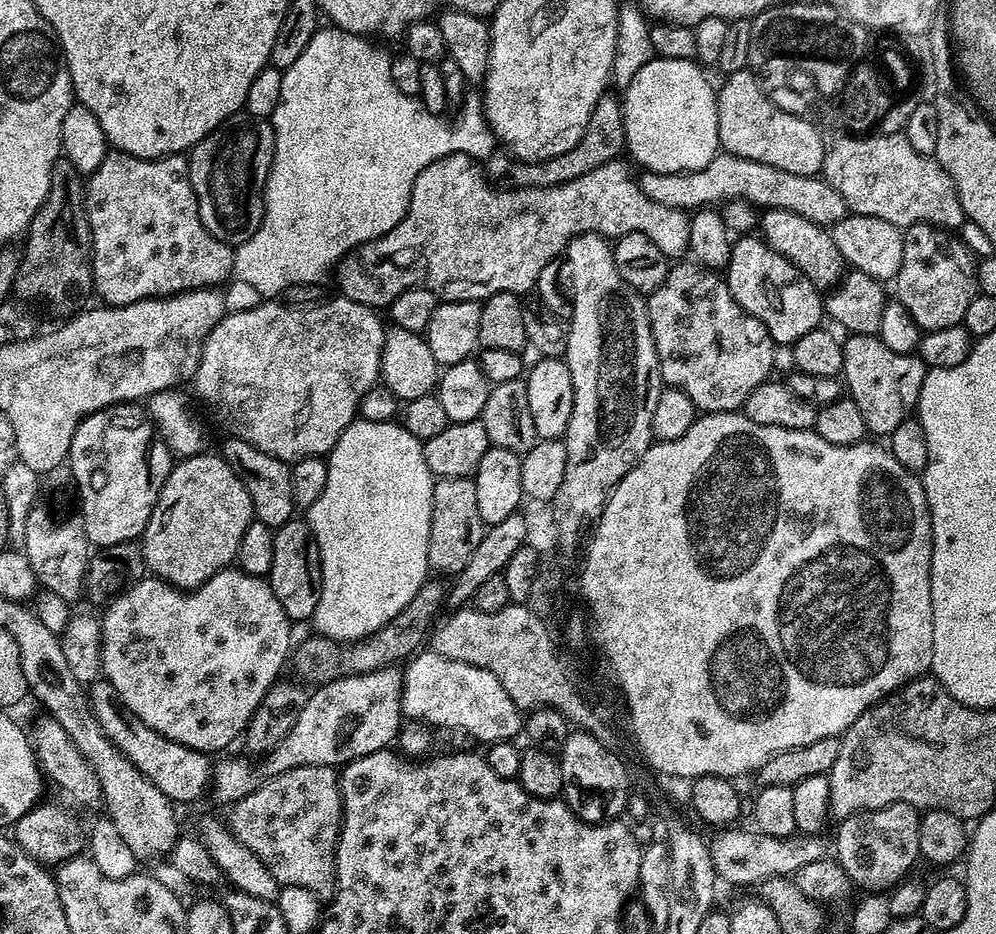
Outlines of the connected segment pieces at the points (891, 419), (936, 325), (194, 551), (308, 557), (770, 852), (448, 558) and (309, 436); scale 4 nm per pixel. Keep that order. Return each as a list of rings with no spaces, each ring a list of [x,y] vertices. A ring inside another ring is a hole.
[[[849,335],[847,339],[843,341],[842,373],[847,395],[858,406],[858,410],[862,410],[862,418],[866,418],[866,426],[873,437],[891,437],[902,426],[904,419],[916,412],[926,365],[919,355],[890,350],[890,346],[886,346],[879,335]]]
[[[912,224],[904,232],[902,266],[894,281],[894,296],[910,310],[924,332],[963,324],[966,309],[978,295],[976,264],[967,246],[956,236],[959,235],[934,224]]]
[[[201,454],[197,456],[189,456],[181,459],[179,462],[173,463],[172,473],[166,478],[166,482],[160,491],[158,502],[154,506],[154,510],[150,514],[150,522],[146,526],[142,537],[142,547],[145,556],[145,566],[147,571],[153,577],[159,578],[166,584],[172,585],[174,588],[181,590],[195,590],[201,588],[214,574],[218,574],[221,570],[229,567],[236,559],[236,551],[242,542],[242,534],[246,534],[246,530],[254,522],[252,515],[252,503],[250,502],[250,494],[246,494],[246,486],[242,486],[242,482],[238,478],[238,474],[234,474],[234,470],[230,470],[230,466],[224,461],[223,456],[219,454]]]
[[[307,519],[287,520],[274,532],[274,562],[268,571],[267,581],[272,585],[282,610],[286,610],[288,619],[293,622],[311,621],[318,610],[318,598],[322,590],[322,566],[320,565],[320,547],[314,538],[314,530]]]
[[[724,828],[715,839],[709,843],[711,858],[717,877],[724,883],[744,886],[759,885],[760,882],[776,876],[794,876],[798,870],[812,862],[827,857],[824,838],[819,835],[793,833],[791,836],[778,837],[760,833],[756,830],[738,830],[739,828]]]
[[[437,479],[434,483],[434,502],[432,503],[432,522],[430,524],[430,550],[428,567],[441,577],[456,578],[466,569],[467,563],[478,549],[478,544],[486,531],[484,519],[478,514],[478,494],[471,479]]]
[[[343,294],[337,295],[337,300],[328,300],[325,304],[314,305],[313,308],[291,308],[288,304],[276,303],[280,302],[263,302],[256,309],[244,310],[242,313],[228,312],[210,330],[201,347],[201,360],[198,362],[198,370],[194,377],[196,392],[212,407],[213,414],[232,431],[229,433],[237,440],[250,442],[258,446],[258,450],[285,462],[295,462],[311,456],[327,457],[342,438],[344,431],[351,426],[353,420],[357,419],[362,398],[366,398],[369,390],[377,387],[381,379],[380,363],[386,324],[376,317],[379,315],[367,304],[347,300]]]

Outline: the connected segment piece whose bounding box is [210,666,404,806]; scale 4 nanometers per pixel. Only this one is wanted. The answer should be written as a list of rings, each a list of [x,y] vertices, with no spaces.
[[[396,666],[379,668],[374,672],[358,676],[340,676],[339,679],[332,680],[329,684],[317,687],[313,691],[316,693],[313,696],[311,693],[305,699],[304,707],[300,709],[290,734],[272,753],[261,759],[264,761],[257,768],[240,756],[232,756],[229,760],[224,760],[221,764],[217,763],[213,767],[210,796],[213,796],[220,804],[234,806],[239,800],[251,794],[255,788],[259,788],[265,778],[275,778],[284,772],[306,766],[319,766],[320,764],[343,766],[366,754],[385,751],[391,745],[388,743],[391,740],[393,743],[402,731],[402,723],[400,724],[400,720],[402,721],[402,689],[404,689],[404,673]]]

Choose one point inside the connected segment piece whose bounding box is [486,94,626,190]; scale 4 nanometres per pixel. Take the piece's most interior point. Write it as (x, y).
(603, 140)

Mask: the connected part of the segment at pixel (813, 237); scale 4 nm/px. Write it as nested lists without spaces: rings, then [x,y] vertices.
[[[770,208],[759,217],[758,228],[764,241],[775,252],[782,254],[782,258],[786,258],[798,270],[802,270],[802,274],[806,274],[806,278],[810,278],[810,282],[815,288],[831,290],[843,278],[846,265],[838,246],[832,240],[831,231],[827,227],[810,222],[790,210]]]

